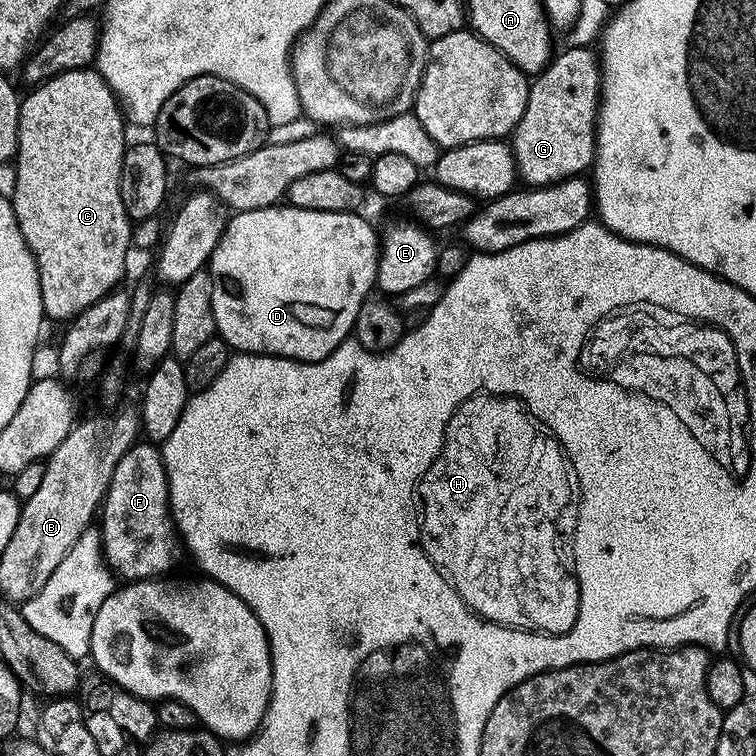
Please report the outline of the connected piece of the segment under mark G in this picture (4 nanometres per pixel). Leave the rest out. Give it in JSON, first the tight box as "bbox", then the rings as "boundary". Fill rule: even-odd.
{"bbox":[510,46,600,188],"boundary":[[[568,46],[564,50],[565,52],[557,51],[548,67],[531,81],[526,110],[522,114],[515,132],[510,137],[510,147],[512,156],[516,160],[519,179],[524,180],[525,185],[534,188],[543,188],[545,184],[557,184],[560,180],[587,173],[591,169],[592,161],[596,158],[596,109],[600,107],[600,62],[597,53],[591,47],[574,48]]]}

